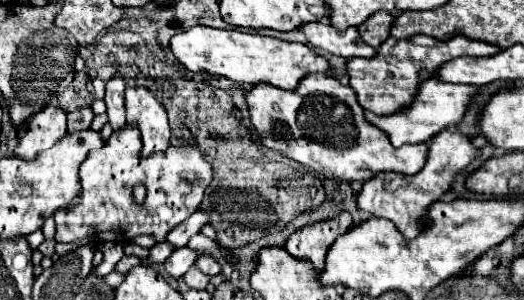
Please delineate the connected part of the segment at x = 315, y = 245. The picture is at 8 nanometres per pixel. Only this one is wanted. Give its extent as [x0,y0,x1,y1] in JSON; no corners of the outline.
[286,213,352,271]

